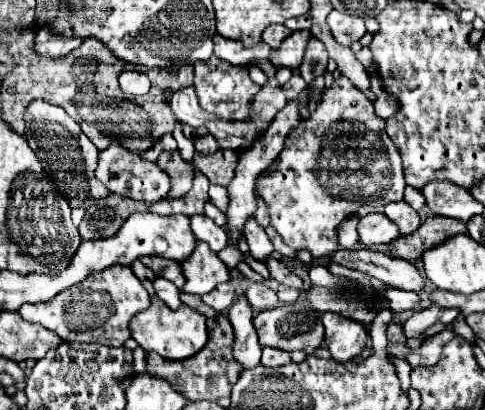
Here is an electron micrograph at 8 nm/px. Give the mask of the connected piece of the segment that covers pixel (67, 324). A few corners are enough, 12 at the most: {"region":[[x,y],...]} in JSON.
{"region":[[130,266],[18,312],[64,342],[122,346],[150,296]]}

